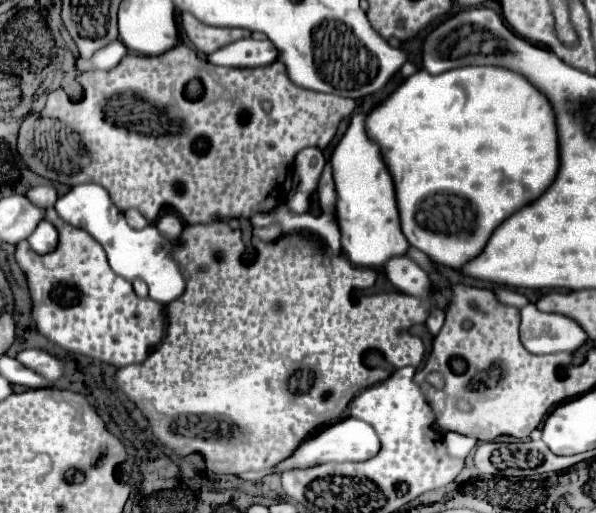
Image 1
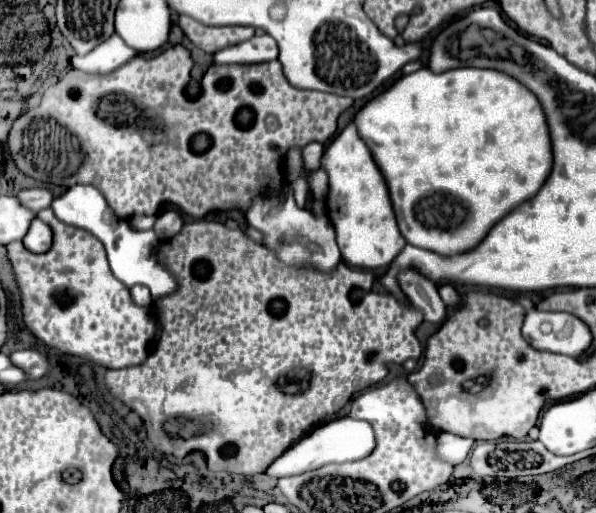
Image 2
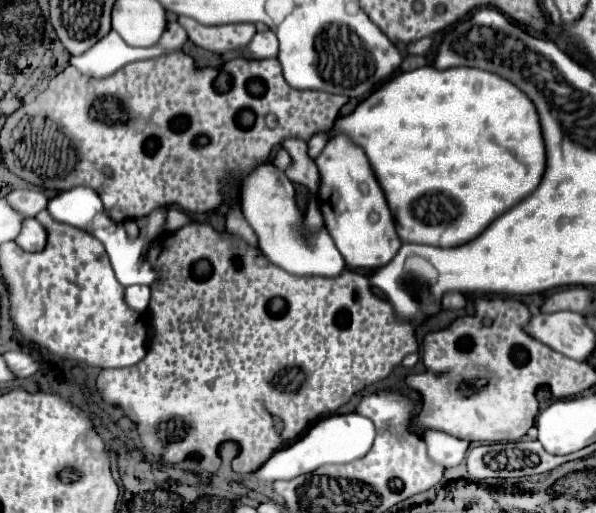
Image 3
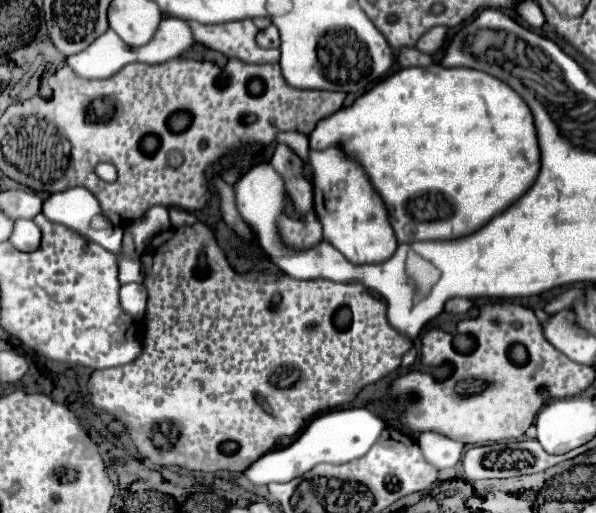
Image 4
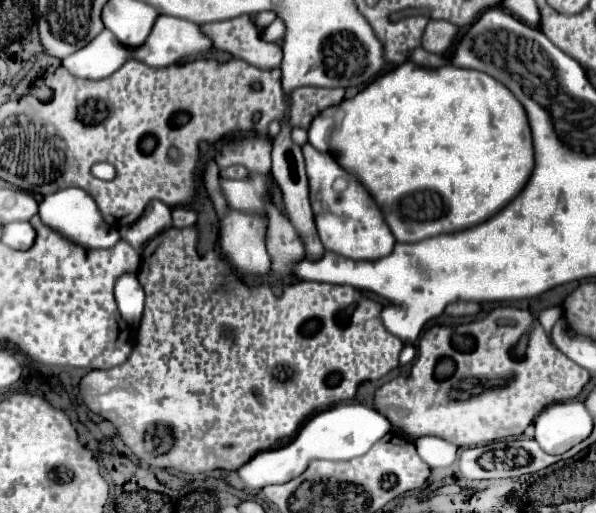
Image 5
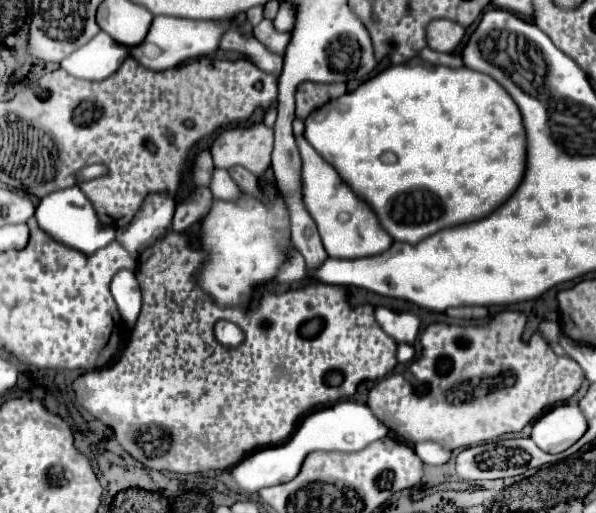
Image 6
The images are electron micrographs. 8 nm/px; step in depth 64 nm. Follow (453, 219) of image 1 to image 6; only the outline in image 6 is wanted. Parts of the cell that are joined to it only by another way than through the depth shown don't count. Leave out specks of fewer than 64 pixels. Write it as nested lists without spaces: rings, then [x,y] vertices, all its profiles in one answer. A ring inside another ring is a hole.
[[[420,58],[408,60],[406,64],[390,66],[384,72],[370,78],[368,82],[364,82],[362,86],[358,86],[356,92],[344,94],[338,100],[332,100],[326,106],[314,110],[306,118],[304,124],[306,124],[304,138],[314,146],[314,150],[320,156],[324,156],[332,164],[336,164],[336,170],[340,172],[342,180],[358,196],[366,198],[366,202],[378,214],[378,220],[384,226],[384,230],[394,240],[400,240],[400,242],[414,244],[414,242],[430,236],[434,232],[440,232],[442,228],[468,224],[472,220],[480,220],[480,218],[488,216],[490,212],[494,212],[494,208],[502,206],[514,194],[514,188],[518,188],[518,184],[522,182],[522,172],[526,172],[526,136],[522,136],[522,116],[520,116],[518,106],[514,104],[512,96],[496,80],[492,80],[488,74],[482,74],[482,72],[476,72],[476,70],[470,70],[470,68],[432,66],[432,64],[428,64]]]

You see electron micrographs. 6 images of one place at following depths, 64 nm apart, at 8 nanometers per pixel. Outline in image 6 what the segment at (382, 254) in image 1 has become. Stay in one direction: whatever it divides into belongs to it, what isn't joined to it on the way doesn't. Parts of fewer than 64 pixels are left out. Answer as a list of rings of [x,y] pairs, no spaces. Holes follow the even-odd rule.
[[[304,136],[296,138],[302,156],[302,194],[308,212],[314,216],[322,244],[332,258],[366,258],[378,256],[394,242],[390,234],[380,226],[374,210],[342,182],[340,174],[330,162],[326,162]]]

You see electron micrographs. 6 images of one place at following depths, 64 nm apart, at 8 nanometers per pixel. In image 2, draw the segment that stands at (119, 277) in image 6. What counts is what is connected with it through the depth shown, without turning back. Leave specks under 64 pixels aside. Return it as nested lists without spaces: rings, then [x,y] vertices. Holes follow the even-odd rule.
[[[136,284],[136,286],[132,286],[132,288],[130,288],[130,292],[132,292],[134,302],[136,302],[136,304],[140,304],[140,306],[144,306],[144,304],[150,304],[150,302],[152,302],[152,298],[150,298],[150,290],[148,290],[146,286]]]

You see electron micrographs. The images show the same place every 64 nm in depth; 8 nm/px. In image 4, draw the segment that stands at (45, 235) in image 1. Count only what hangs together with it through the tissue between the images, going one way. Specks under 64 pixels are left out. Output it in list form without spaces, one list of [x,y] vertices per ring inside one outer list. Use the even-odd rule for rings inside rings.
[[[16,220],[14,232],[10,236],[10,244],[22,252],[34,252],[40,246],[42,232],[34,224],[34,220]]]

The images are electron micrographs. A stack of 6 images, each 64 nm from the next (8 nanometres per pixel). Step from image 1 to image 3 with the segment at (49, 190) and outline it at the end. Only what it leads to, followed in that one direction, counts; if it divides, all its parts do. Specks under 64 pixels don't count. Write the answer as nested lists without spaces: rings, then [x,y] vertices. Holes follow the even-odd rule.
[[[28,188],[28,190],[14,190],[8,196],[8,202],[12,204],[14,210],[22,212],[26,218],[36,216],[40,210],[44,210],[48,206],[48,196],[44,190],[40,188]]]

